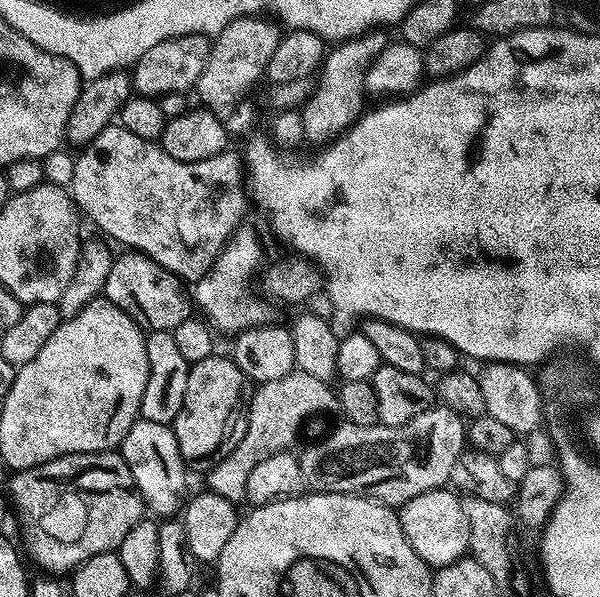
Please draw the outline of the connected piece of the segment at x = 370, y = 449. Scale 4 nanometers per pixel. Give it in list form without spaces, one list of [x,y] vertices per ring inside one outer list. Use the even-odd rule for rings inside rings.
[[[434,405],[427,413],[419,413],[419,417],[415,417],[411,421],[401,424],[399,427],[364,427],[363,425],[355,425],[354,423],[342,422],[342,427],[337,427],[322,443],[313,443],[305,452],[300,452],[299,458],[301,468],[303,469],[303,481],[306,488],[313,493],[324,493],[327,495],[361,495],[365,499],[373,499],[376,503],[385,503],[394,509],[400,508],[401,504],[411,501],[411,497],[419,497],[419,493],[427,493],[444,488],[446,484],[453,478],[453,470],[455,469],[455,461],[459,461],[461,452],[467,447],[467,423],[462,416],[456,415],[450,407]]]

